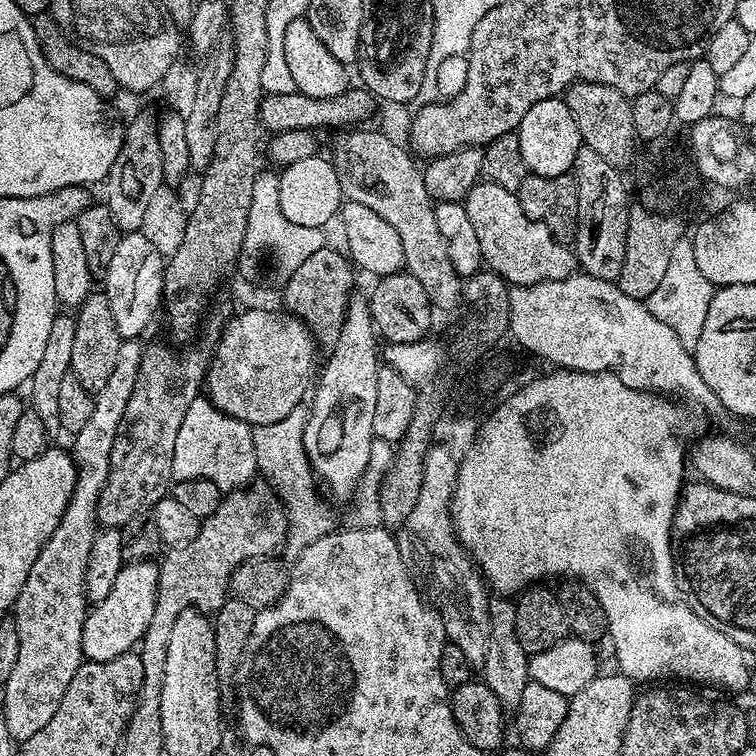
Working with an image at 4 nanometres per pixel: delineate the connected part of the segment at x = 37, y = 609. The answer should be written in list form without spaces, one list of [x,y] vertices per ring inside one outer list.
[[[139,339],[122,340],[118,351],[118,362],[111,371],[100,392],[95,393],[92,401],[92,413],[86,426],[75,433],[76,440],[70,445],[70,451],[78,465],[76,469],[76,489],[46,546],[34,558],[34,566],[30,566],[30,574],[26,574],[26,582],[18,594],[14,605],[14,621],[18,630],[18,658],[15,659],[14,670],[10,678],[2,685],[4,691],[4,712],[2,718],[6,722],[6,730],[18,742],[29,740],[50,718],[54,718],[54,710],[58,710],[58,702],[62,702],[62,694],[66,694],[66,686],[70,686],[70,678],[80,668],[84,660],[82,651],[82,626],[84,617],[88,615],[90,601],[84,595],[86,582],[86,562],[90,558],[90,546],[94,546],[94,538],[98,531],[96,507],[102,486],[108,477],[108,455],[114,446],[116,427],[122,422],[122,414],[126,414],[126,402],[130,402],[130,394],[134,390],[134,382],[138,379],[138,366],[142,362],[145,345]]]

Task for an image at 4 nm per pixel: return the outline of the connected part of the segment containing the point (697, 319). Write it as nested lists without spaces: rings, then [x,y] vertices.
[[[682,238],[678,246],[674,246],[674,255],[670,258],[670,267],[666,269],[662,283],[655,288],[654,294],[648,296],[646,303],[650,314],[654,314],[658,322],[666,322],[666,326],[678,334],[678,342],[682,342],[682,346],[695,350],[698,338],[702,338],[702,325],[706,323],[713,291],[713,281],[708,280],[698,268],[691,239]]]

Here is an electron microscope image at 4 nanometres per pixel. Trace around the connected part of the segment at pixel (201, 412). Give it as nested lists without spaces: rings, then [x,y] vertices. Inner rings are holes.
[[[207,398],[190,402],[178,438],[174,442],[172,474],[176,480],[206,478],[221,490],[239,490],[257,479],[258,461],[255,458],[252,428],[238,418],[230,418]]]

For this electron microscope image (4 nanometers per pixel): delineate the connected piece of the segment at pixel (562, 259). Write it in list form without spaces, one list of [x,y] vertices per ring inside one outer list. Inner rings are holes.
[[[487,178],[481,179],[462,203],[466,214],[470,214],[470,223],[478,233],[485,265],[508,281],[509,285],[523,286],[540,284],[543,280],[561,280],[577,271],[575,251],[559,244],[553,229],[541,220],[530,219],[526,210],[522,210],[519,195],[506,190],[506,186],[498,186]]]

